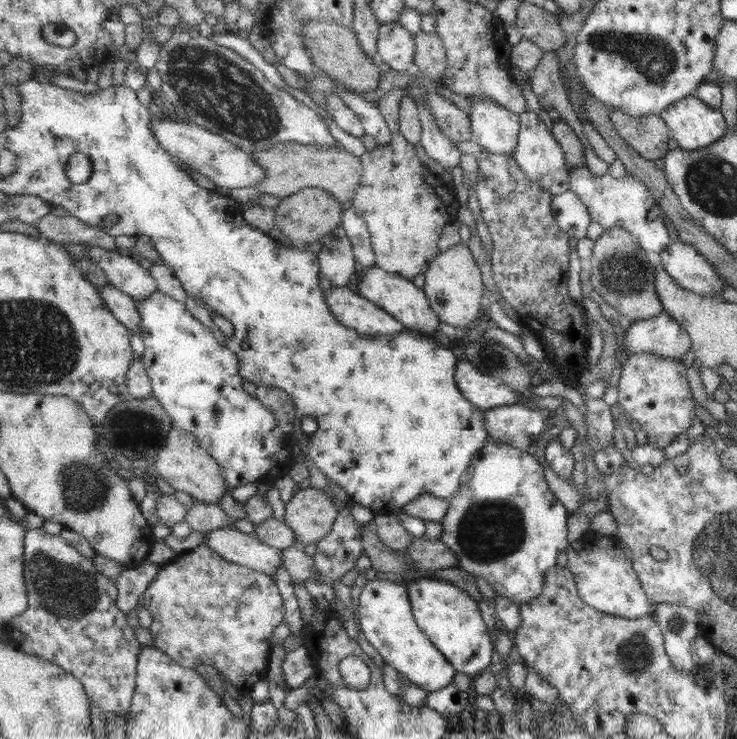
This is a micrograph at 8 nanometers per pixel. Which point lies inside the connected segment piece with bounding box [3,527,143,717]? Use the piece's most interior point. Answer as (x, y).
(73, 620)

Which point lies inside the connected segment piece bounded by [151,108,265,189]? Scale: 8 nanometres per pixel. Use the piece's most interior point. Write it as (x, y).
(226, 165)

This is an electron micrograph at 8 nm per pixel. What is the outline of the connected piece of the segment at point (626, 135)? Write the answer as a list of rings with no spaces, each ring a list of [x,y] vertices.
[[[613,110],[611,122],[619,136],[637,152],[637,155],[653,161],[666,153],[670,137],[667,124],[658,115],[633,117],[625,112]]]

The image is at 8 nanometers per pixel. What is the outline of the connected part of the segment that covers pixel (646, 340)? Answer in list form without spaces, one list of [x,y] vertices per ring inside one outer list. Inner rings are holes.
[[[665,312],[636,320],[625,331],[624,342],[634,353],[651,353],[665,358],[682,358],[689,350],[688,333]]]

